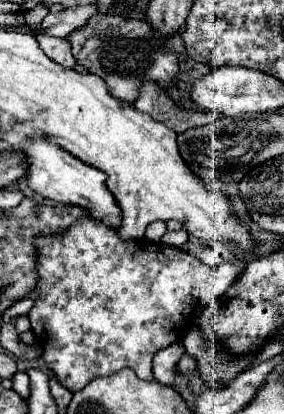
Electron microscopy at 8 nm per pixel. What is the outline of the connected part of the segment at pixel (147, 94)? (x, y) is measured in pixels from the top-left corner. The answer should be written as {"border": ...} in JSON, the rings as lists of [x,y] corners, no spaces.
{"border":[[[143,83],[139,91],[139,99],[133,103],[135,109],[149,113],[155,121],[165,123],[175,133],[183,133],[189,127],[203,127],[211,123],[207,111],[191,111],[179,109],[169,95],[161,93],[155,83]]]}

